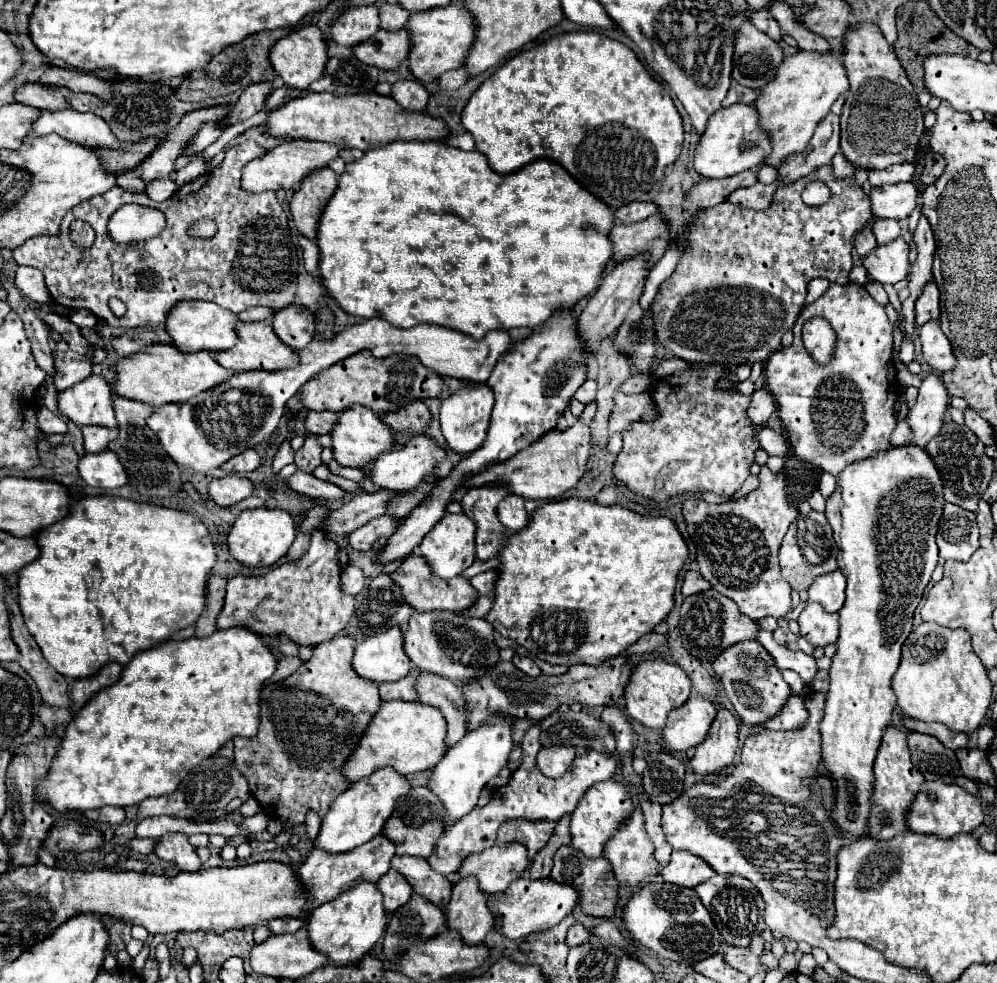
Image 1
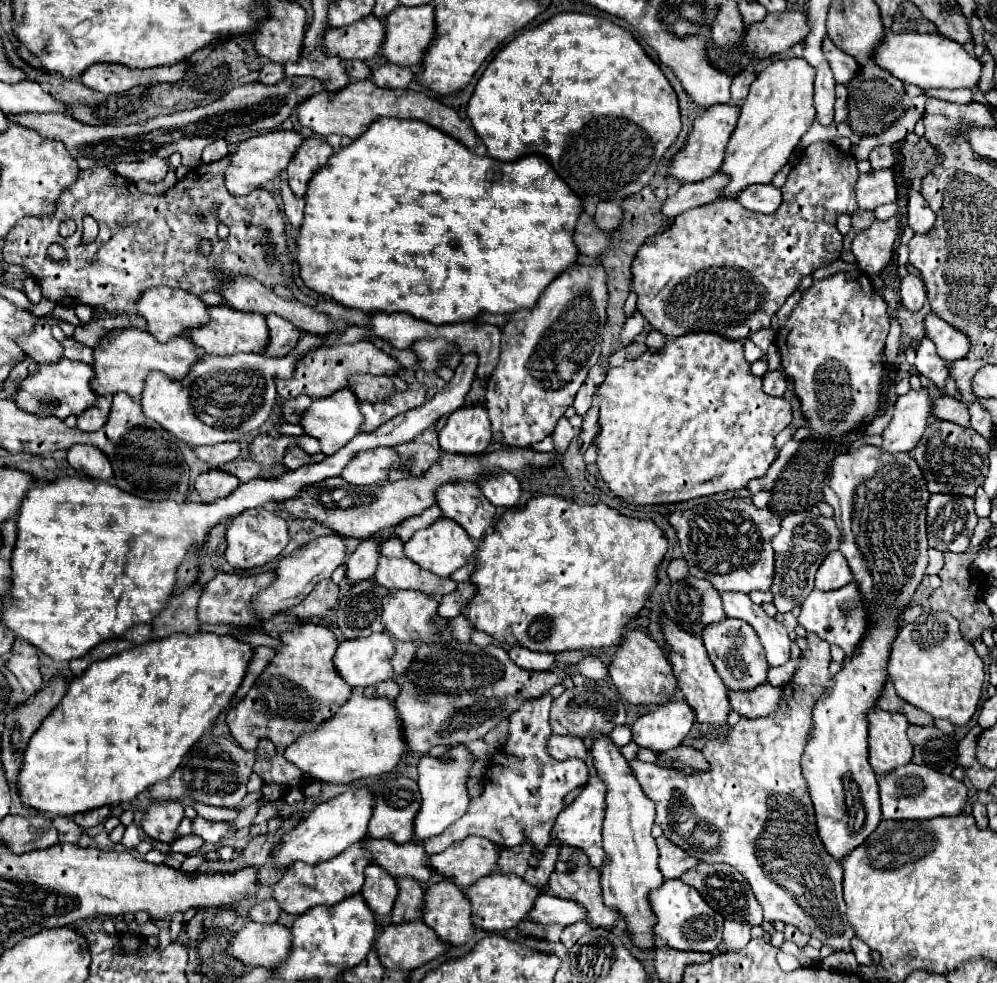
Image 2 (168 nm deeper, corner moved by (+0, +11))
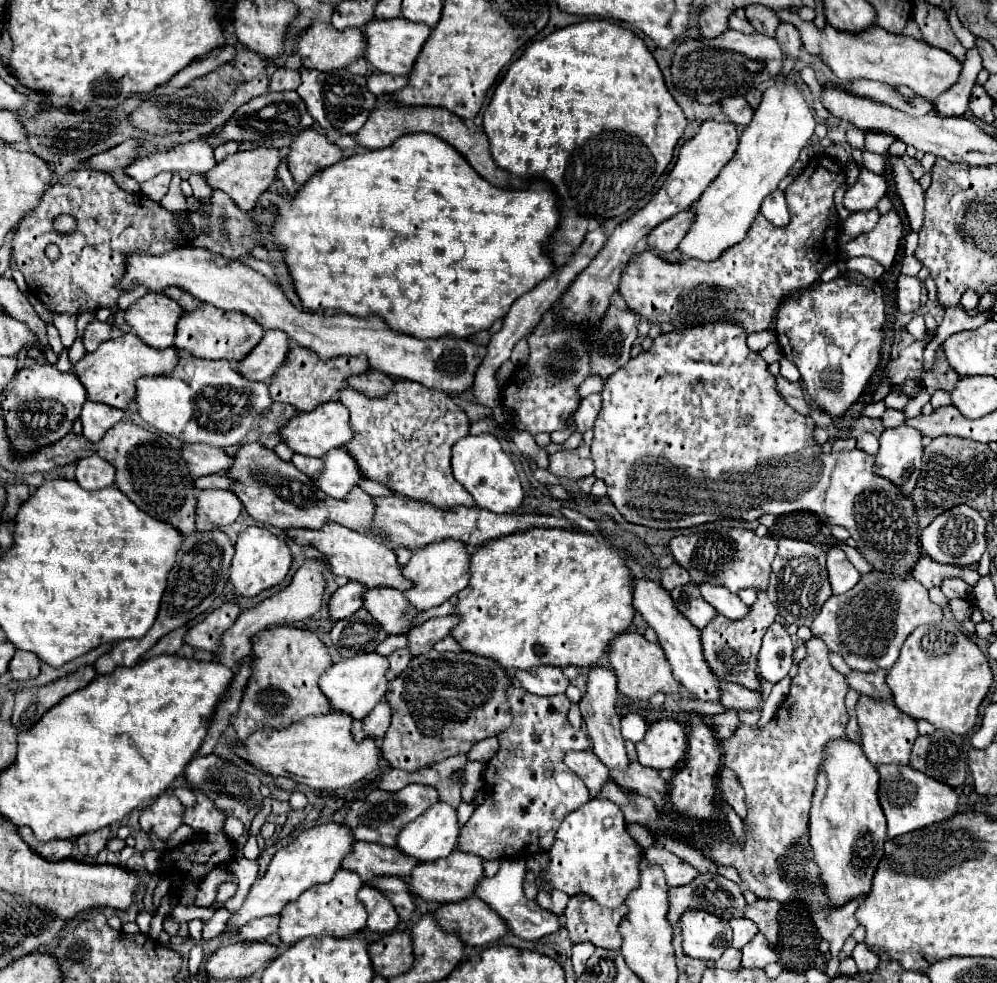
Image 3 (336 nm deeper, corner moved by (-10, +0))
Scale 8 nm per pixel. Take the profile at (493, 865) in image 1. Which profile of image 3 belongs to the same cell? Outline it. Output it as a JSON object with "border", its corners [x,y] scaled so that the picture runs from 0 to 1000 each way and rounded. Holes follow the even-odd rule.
{"border":[[[455,866],[455,870],[449,870],[447,874],[439,874],[435,878],[423,878],[421,882],[417,882],[413,886],[413,890],[409,894],[411,906],[425,913],[427,917],[437,917],[437,919],[463,917],[463,915],[475,910],[475,898],[479,898],[479,894],[487,892],[483,878],[485,878],[485,874],[481,870],[471,870],[471,868],[463,868],[463,866]]]}

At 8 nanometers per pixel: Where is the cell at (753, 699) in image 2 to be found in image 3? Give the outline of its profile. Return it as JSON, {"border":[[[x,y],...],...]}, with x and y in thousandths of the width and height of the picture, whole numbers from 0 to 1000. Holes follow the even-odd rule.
{"border":[[[722,695],[724,697],[724,717],[728,721],[736,721],[736,723],[752,723],[762,719],[764,715],[764,705],[748,701],[748,699],[740,699],[736,695]]]}

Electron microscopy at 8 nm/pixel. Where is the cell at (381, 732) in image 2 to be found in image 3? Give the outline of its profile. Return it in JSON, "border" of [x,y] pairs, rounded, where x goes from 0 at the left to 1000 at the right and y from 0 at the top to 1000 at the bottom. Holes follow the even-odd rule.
{"border":[[[333,723],[329,727],[309,729],[303,736],[281,744],[275,740],[263,740],[251,748],[237,762],[237,766],[274,790],[297,792],[301,799],[309,799],[321,805],[351,803],[379,784],[383,776],[383,764],[379,758],[381,754],[373,750],[357,754],[353,750],[353,733],[355,731],[351,731],[351,727]]]}

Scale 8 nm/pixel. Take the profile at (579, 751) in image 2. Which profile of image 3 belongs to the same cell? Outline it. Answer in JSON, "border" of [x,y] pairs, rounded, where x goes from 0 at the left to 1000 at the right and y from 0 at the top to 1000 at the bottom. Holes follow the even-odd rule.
{"border":[[[594,762],[570,764],[566,768],[566,776],[568,776],[568,780],[572,780],[576,786],[580,786],[584,790],[584,795],[592,803],[594,811],[602,805],[604,797],[610,795],[610,790],[612,790],[612,784],[602,776],[602,772],[596,768]]]}

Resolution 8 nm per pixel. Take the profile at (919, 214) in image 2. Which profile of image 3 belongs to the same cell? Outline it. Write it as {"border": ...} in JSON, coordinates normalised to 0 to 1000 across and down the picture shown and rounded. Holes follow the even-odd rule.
{"border":[[[895,160],[893,164],[895,174],[897,174],[897,184],[899,184],[899,196],[903,198],[913,231],[921,237],[927,227],[927,194],[923,186],[913,178],[911,170],[905,166],[903,160]]]}

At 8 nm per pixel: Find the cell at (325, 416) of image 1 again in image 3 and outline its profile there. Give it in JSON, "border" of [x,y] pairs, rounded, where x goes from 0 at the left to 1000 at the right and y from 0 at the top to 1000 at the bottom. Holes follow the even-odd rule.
{"border":[[[275,410],[265,424],[261,426],[261,451],[265,451],[267,455],[275,457],[283,447],[279,447],[279,438],[297,422],[299,418],[291,412],[285,410]]]}

